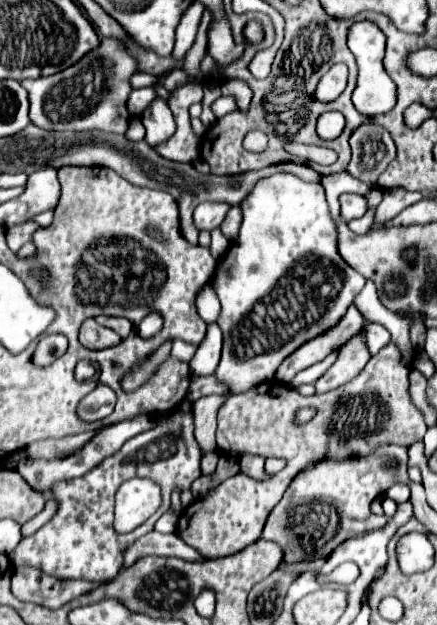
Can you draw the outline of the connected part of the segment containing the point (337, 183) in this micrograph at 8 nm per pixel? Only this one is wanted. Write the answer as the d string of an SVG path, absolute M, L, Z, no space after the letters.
M340 172L340 174L334 174L334 176L322 176L322 186L326 190L328 200L338 200L338 194L344 194L344 192L364 196L369 191L366 184L348 176L346 172Z

